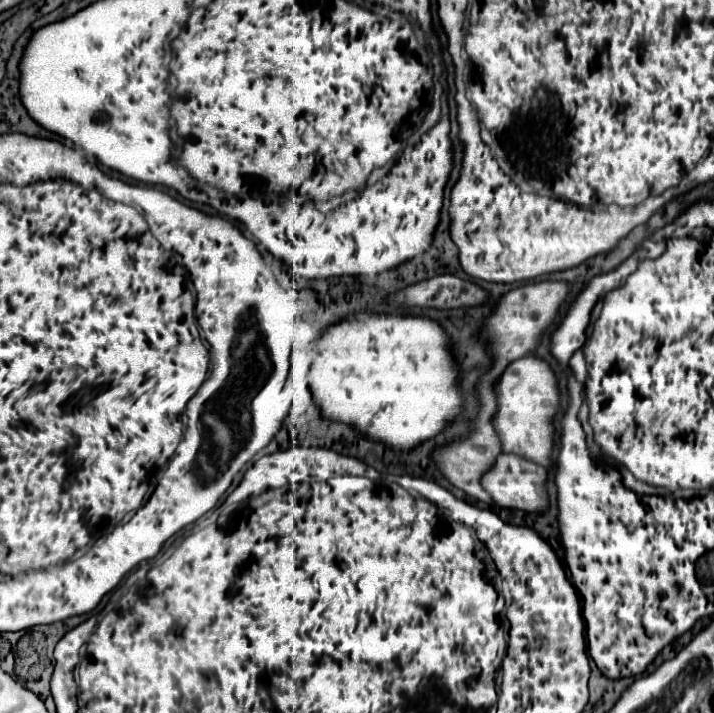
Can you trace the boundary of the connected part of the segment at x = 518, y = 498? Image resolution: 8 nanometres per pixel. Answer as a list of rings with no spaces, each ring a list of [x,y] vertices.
[[[499,453],[491,469],[485,471],[481,477],[481,485],[491,495],[495,505],[521,511],[543,511],[547,507],[545,481],[547,481],[545,467],[533,461],[525,461],[523,457],[517,457],[513,453]]]

